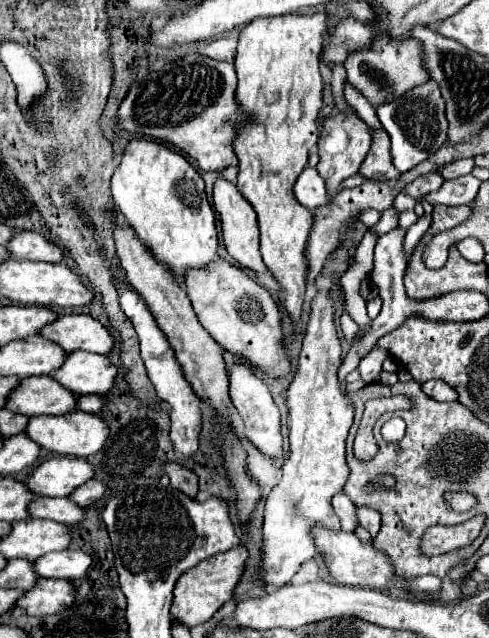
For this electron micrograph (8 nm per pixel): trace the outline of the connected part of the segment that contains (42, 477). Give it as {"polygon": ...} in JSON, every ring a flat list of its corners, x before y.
{"polygon":[[49,458,27,476,25,486,37,496,67,496,91,478,93,466,83,458]]}

